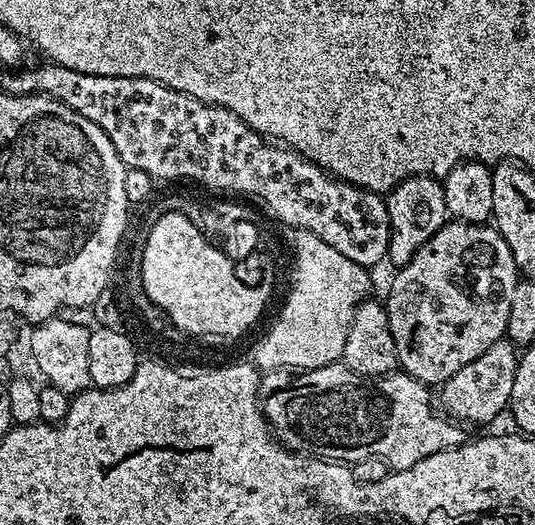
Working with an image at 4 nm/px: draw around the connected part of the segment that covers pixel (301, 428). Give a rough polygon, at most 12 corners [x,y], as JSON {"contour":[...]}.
{"contour":[[343,363],[263,398],[291,452],[399,471],[465,444],[429,386]]}

